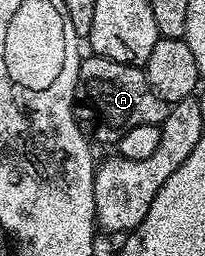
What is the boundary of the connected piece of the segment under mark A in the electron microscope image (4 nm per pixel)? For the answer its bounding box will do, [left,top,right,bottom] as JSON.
[81,56,170,143]

